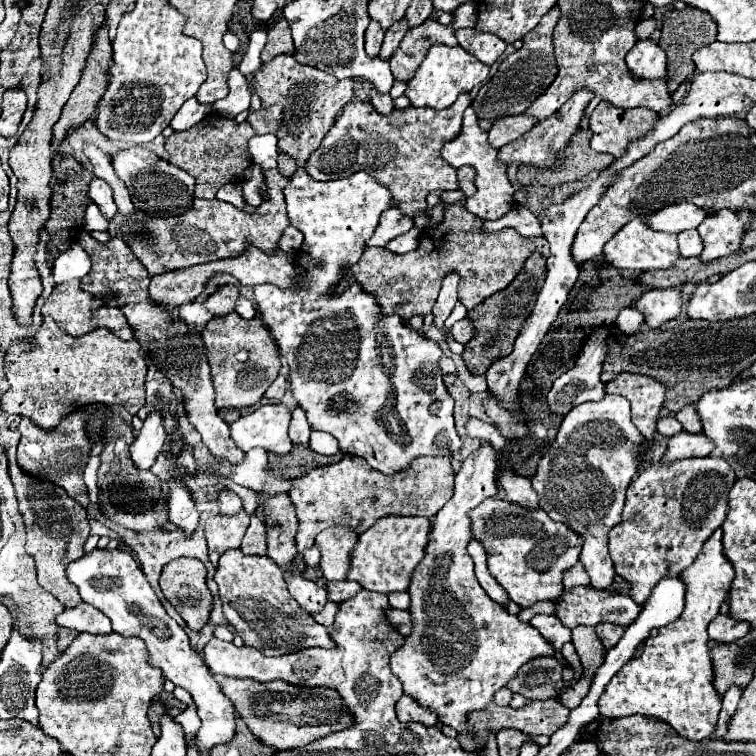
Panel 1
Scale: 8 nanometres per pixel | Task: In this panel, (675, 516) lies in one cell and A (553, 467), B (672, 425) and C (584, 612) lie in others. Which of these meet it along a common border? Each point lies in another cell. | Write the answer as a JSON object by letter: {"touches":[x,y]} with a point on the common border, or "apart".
{"A":{"touches":[615,524]},"B":"apart","C":{"touches":[634,600]}}

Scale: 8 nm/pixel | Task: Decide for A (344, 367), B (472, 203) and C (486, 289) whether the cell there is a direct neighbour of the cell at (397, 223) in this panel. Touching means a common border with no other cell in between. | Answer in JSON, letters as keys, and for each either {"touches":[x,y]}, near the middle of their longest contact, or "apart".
{"A":{"touches":[377,224]},"B":"apart","C":{"touches":[374,246]}}

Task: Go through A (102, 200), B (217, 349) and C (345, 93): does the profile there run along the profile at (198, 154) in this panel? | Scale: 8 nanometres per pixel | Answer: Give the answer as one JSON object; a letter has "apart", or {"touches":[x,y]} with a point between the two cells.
{"A":"apart","B":"apart","C":{"touches":[251,126]}}

